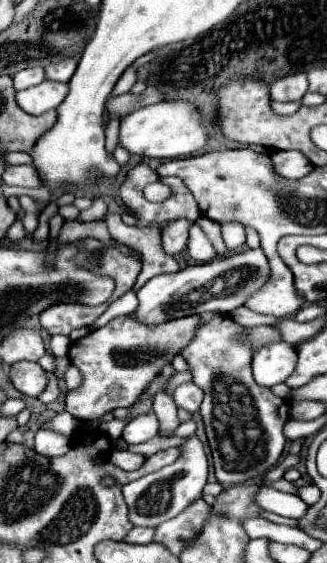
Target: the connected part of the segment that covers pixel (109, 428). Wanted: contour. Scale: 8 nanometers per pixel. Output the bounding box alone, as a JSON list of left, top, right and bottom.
[101,419,127,441]

